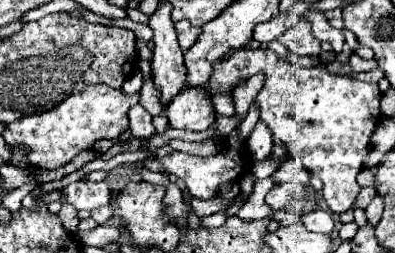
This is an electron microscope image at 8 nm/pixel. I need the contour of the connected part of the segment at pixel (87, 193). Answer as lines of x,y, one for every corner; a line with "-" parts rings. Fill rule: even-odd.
76,181
64,187
62,203
70,203
76,209
98,209
112,201
112,189
108,183
92,183
92,181

